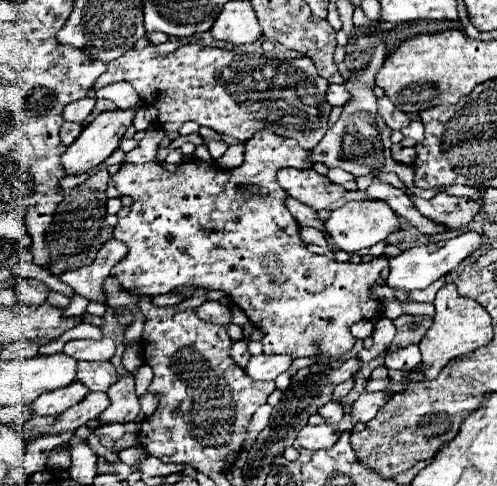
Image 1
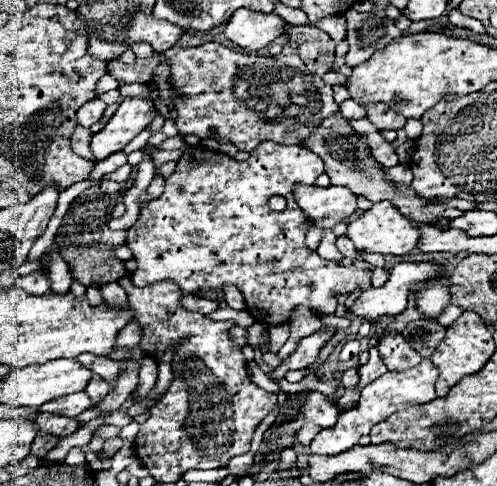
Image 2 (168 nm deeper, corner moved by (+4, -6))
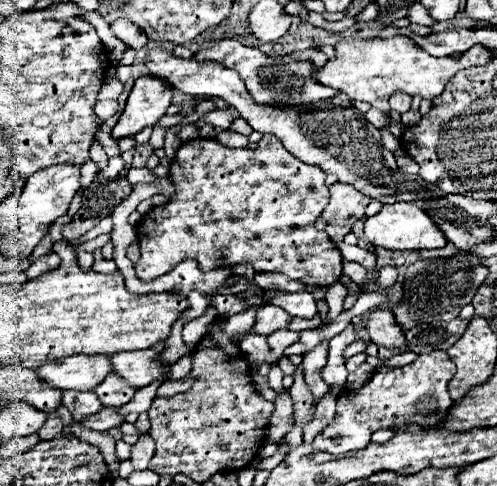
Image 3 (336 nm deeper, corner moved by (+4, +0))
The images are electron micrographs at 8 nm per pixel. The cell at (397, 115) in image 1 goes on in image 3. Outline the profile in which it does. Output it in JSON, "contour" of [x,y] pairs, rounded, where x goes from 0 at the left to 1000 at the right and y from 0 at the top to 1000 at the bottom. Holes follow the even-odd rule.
{"contour":[[[805,189],[785,202],[785,222],[797,226],[797,230],[805,230],[805,235],[821,230],[821,226],[825,226],[825,214],[829,214],[829,202],[825,202],[825,198],[813,198],[813,193],[805,193]]]}

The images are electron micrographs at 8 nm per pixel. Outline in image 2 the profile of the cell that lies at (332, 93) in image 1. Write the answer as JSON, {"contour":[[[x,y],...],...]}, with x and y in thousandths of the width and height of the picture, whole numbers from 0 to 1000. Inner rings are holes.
{"contour":[[[696,206],[684,214],[684,230],[692,230],[692,239],[700,239],[700,247],[720,247],[720,243],[732,243],[736,239],[736,226],[712,210],[712,206]]]}

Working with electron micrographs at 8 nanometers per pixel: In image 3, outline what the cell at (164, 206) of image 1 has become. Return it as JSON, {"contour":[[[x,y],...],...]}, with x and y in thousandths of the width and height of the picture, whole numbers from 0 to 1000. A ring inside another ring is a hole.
{"contour":[[[531,276],[531,280],[523,284],[523,292],[519,292],[515,305],[471,305],[471,309],[447,300],[443,292],[435,292],[435,288],[427,288],[427,284],[390,284],[390,288],[378,288],[378,292],[370,292],[370,296],[358,305],[358,313],[354,313],[354,321],[350,321],[350,329],[346,329],[346,337],[342,337],[342,370],[346,370],[346,379],[350,379],[350,399],[346,399],[342,416],[334,416],[334,420],[326,420],[326,424],[310,424],[310,428],[306,428],[302,436],[294,436],[294,440],[286,444],[286,453],[274,461],[274,481],[278,481],[278,498],[282,498],[282,519],[286,519],[286,527],[282,527],[282,535],[270,543],[270,551],[274,551],[274,564],[278,564],[282,576],[298,580],[298,576],[306,576],[306,572],[314,572],[314,568],[322,568],[322,564],[330,564],[330,560],[342,560],[358,539],[366,539],[366,535],[374,535],[374,531],[394,535],[398,547],[402,547],[402,556],[410,556],[410,560],[439,556],[439,551],[467,551],[471,543],[507,543],[515,560],[571,564],[571,568],[579,568],[579,572],[604,576],[604,580],[616,584],[616,588],[652,588],[652,593],[660,593],[660,588],[668,588],[672,580],[680,580],[680,572],[688,568],[688,527],[684,527],[676,502],[660,490],[656,477],[636,477],[636,473],[632,473],[632,457],[640,453],[640,444],[648,440],[648,432],[652,432],[656,420],[660,420],[660,387],[656,387],[656,379],[652,379],[656,354],[644,350],[644,342],[624,342],[624,337],[612,337],[612,333],[596,329],[596,321],[584,317],[584,313],[563,296],[563,288],[555,288],[555,280]]]}

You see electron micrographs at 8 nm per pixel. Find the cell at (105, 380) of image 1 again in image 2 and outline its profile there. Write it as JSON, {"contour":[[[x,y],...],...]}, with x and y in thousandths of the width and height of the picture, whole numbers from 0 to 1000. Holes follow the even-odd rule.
{"contour":[[[189,774],[185,786],[173,794],[173,811],[185,819],[189,831],[193,831],[193,827],[205,827],[205,823],[213,819],[213,811],[217,811],[217,790],[213,790],[205,778]]]}

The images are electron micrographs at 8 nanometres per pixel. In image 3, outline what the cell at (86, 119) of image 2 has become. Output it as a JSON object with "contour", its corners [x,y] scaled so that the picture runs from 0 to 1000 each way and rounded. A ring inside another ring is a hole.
{"contour":[[[201,206],[193,218],[189,218],[189,235],[201,243],[201,247],[217,247],[225,235],[237,230],[237,210],[233,206]]]}

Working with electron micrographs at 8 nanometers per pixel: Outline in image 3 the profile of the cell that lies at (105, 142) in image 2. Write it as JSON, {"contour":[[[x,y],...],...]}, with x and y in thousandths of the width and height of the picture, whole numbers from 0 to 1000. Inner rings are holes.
{"contour":[[[290,152],[270,169],[254,222],[225,263],[225,284],[245,288],[278,276],[294,259],[310,259],[346,210],[346,181],[306,152]]]}

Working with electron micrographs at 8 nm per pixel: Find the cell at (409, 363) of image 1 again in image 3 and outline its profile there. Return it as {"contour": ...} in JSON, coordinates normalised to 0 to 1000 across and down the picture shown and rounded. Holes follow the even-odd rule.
{"contour":[[[765,634],[765,642],[748,642],[736,675],[740,675],[753,708],[773,712],[781,720],[809,720],[809,724],[821,720],[817,691],[813,691],[809,675],[801,671],[785,634]]]}

